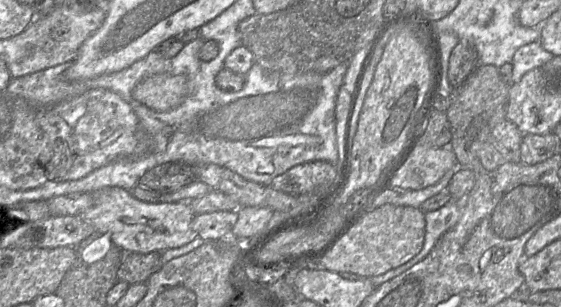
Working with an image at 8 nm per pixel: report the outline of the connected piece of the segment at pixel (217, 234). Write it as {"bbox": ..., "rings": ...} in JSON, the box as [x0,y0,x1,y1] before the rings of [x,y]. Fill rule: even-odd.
{"bbox":[192,211,237,241],"rings":[[[237,211],[196,214],[192,222],[193,229],[204,241],[230,238],[237,217]]]}

